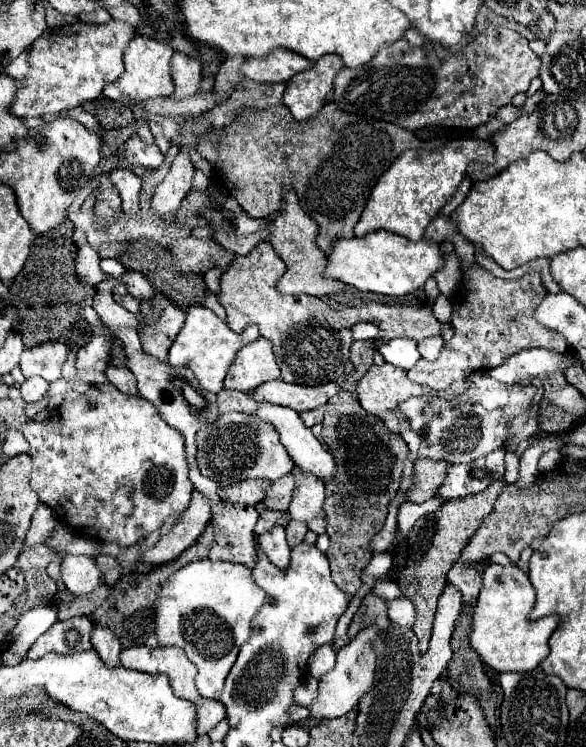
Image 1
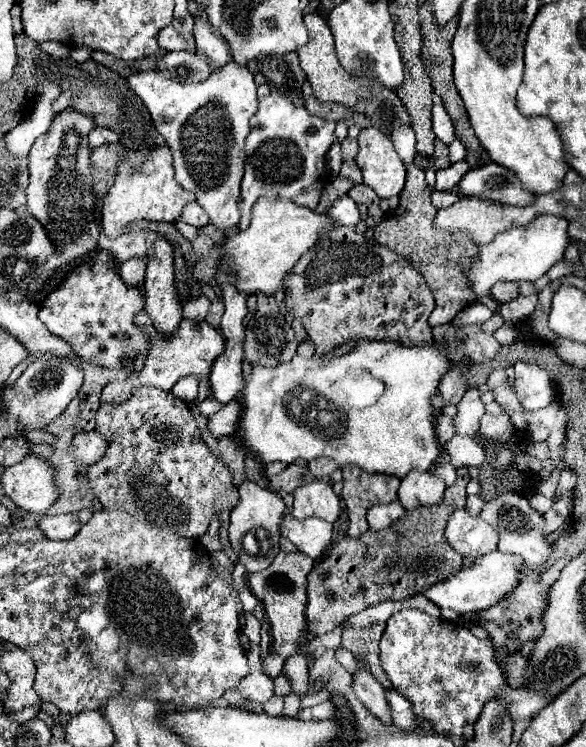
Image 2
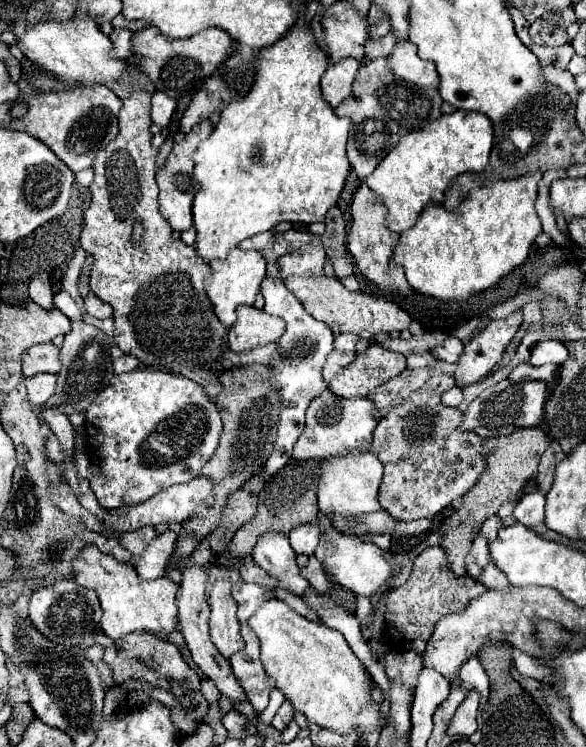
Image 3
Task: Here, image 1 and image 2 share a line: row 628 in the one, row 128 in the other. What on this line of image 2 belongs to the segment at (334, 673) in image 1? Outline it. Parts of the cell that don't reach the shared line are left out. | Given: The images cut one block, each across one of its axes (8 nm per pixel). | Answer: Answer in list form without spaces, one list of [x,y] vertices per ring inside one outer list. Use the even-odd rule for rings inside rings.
[[[362,128],[358,136],[356,164],[368,184],[380,198],[398,196],[406,184],[406,168],[398,158],[390,136],[378,128]]]

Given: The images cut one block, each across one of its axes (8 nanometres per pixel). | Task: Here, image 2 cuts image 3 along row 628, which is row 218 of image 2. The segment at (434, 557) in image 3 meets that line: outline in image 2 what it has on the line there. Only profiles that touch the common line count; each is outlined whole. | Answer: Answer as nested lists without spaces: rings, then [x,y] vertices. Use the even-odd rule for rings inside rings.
[[[410,164],[406,166],[406,172],[408,176],[406,176],[406,186],[400,194],[400,206],[394,212],[396,218],[384,220],[382,224],[378,224],[374,238],[382,246],[408,258],[410,264],[424,276],[426,284],[432,290],[432,296],[436,298],[436,308],[430,314],[428,324],[442,326],[442,324],[448,324],[456,316],[456,312],[460,312],[468,302],[474,300],[470,280],[468,280],[468,270],[478,260],[478,248],[476,244],[468,240],[466,234],[452,234],[452,232],[434,228],[436,208],[432,206],[432,198],[430,198],[432,188],[428,186],[424,178],[424,170],[418,168],[416,164]]]

